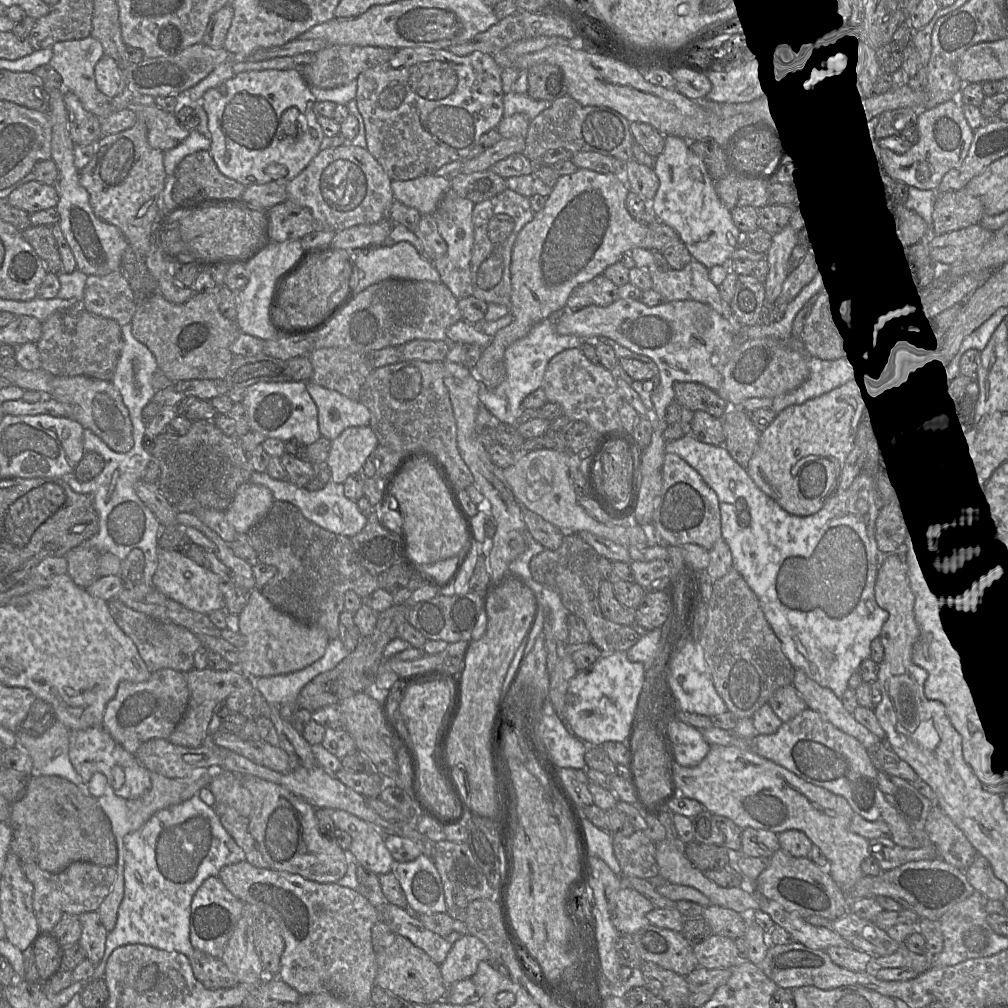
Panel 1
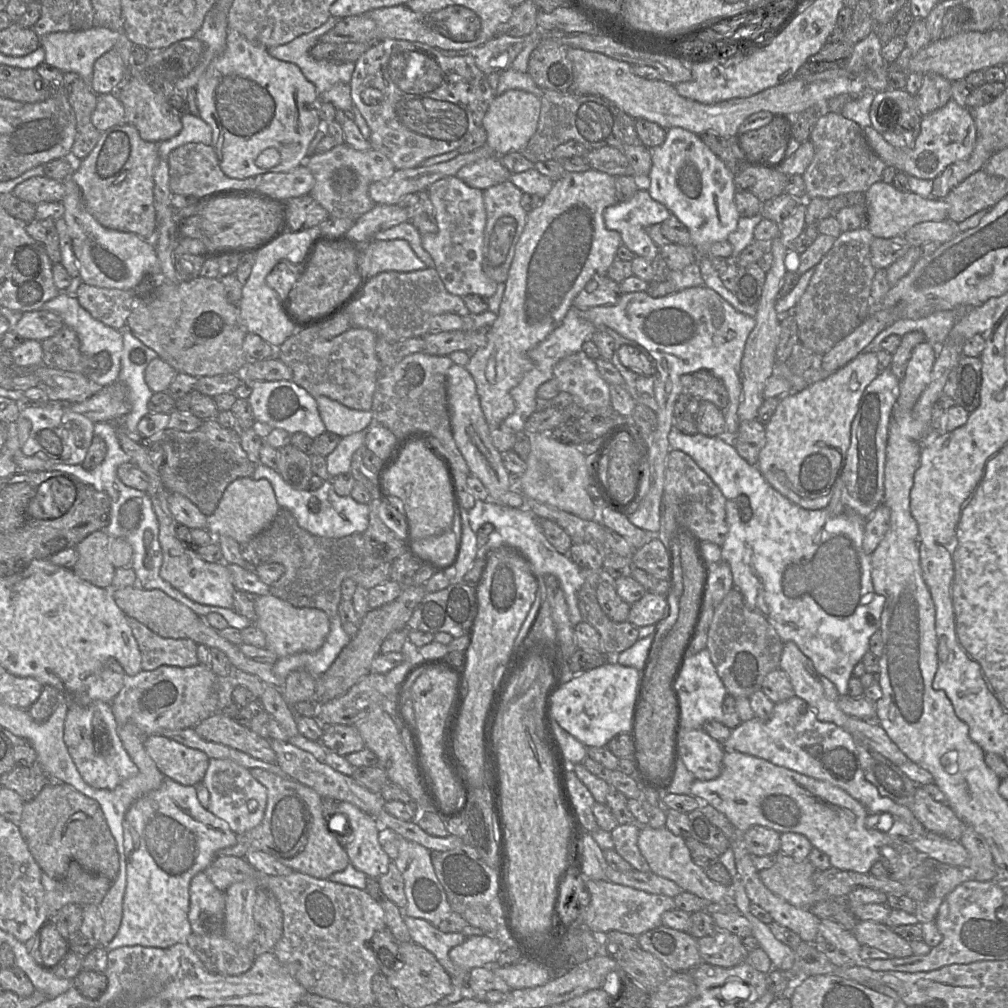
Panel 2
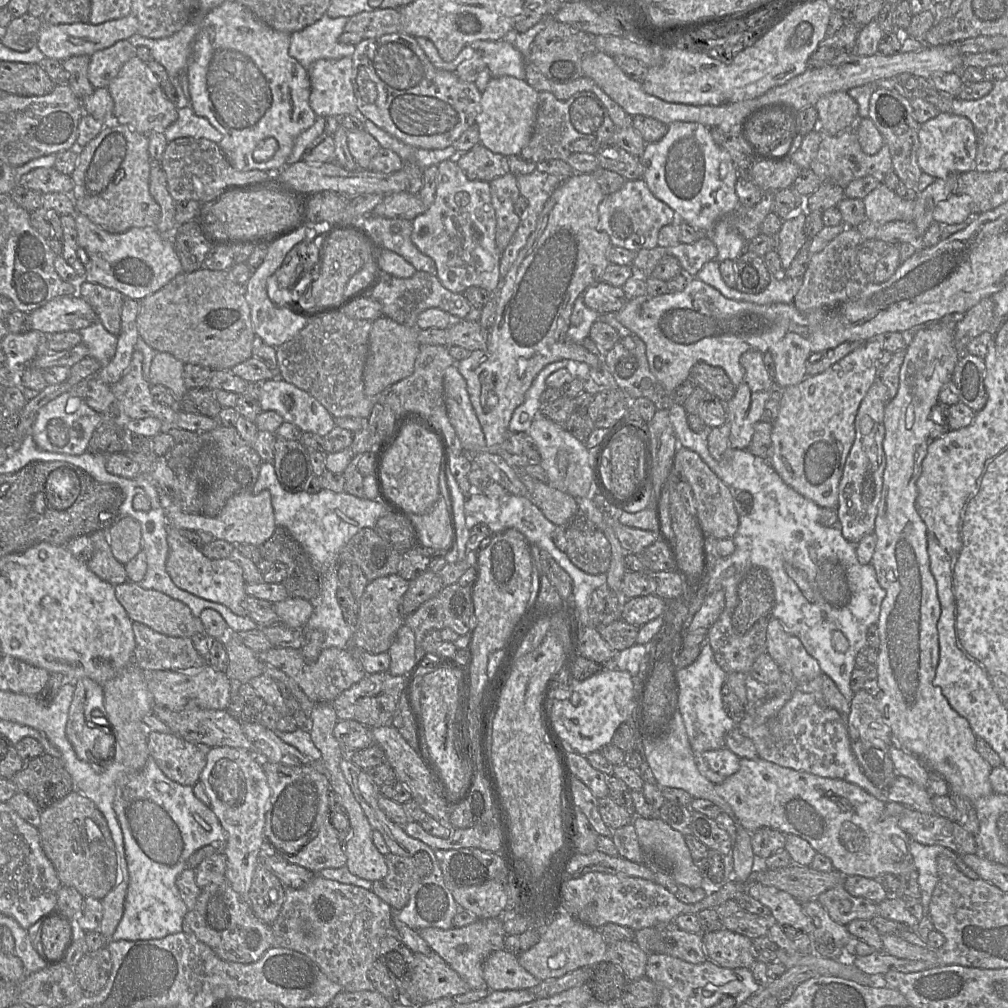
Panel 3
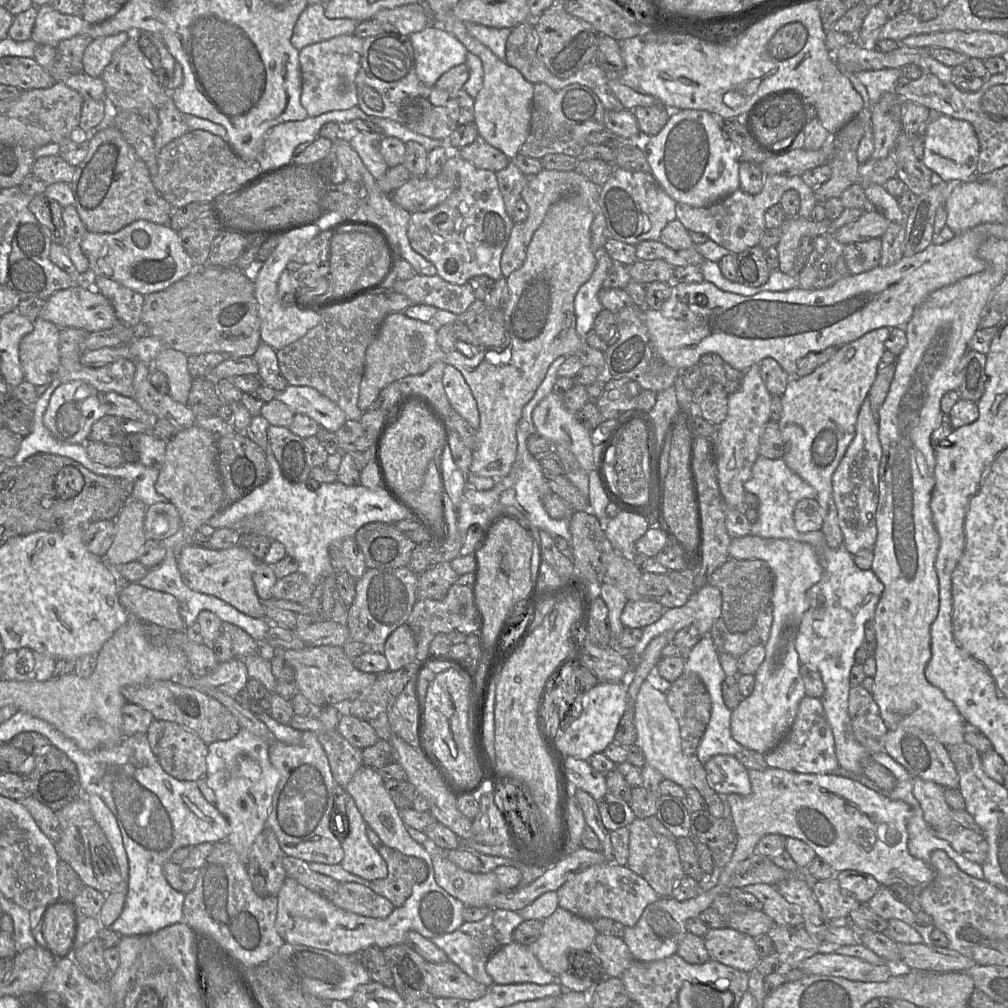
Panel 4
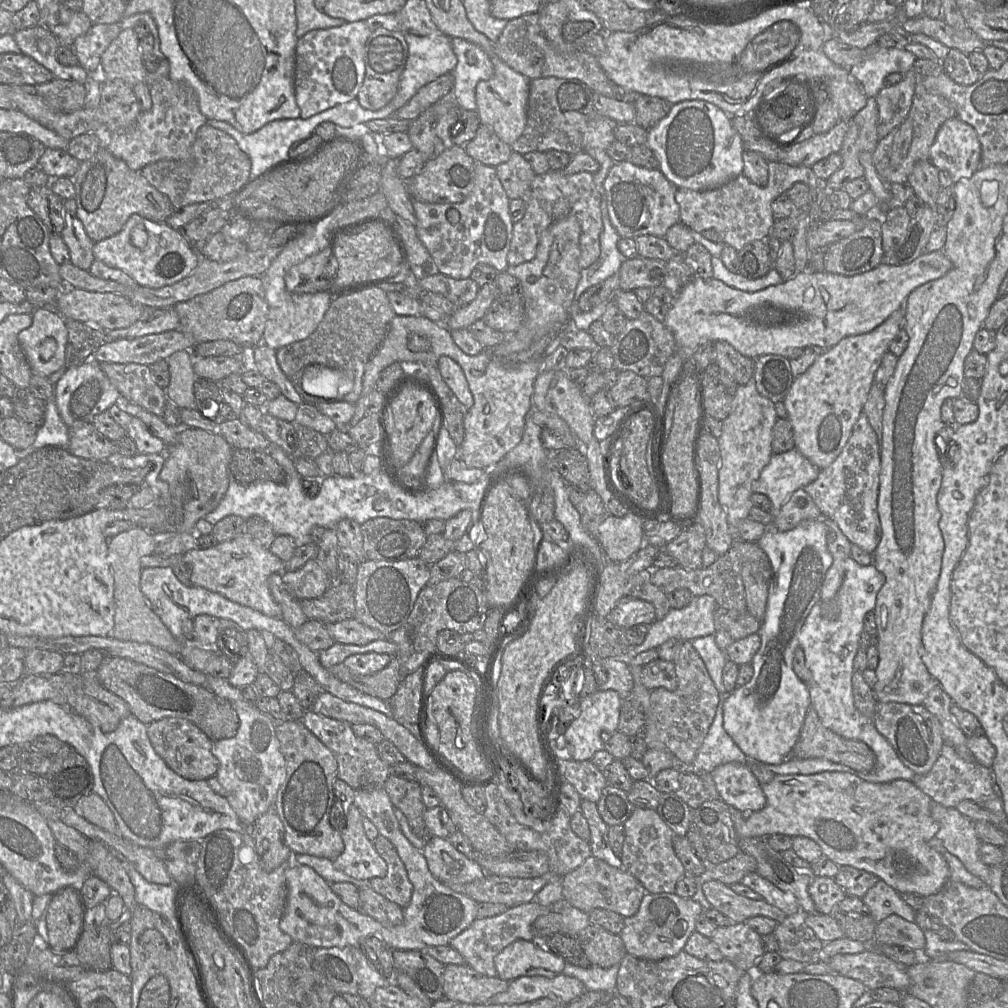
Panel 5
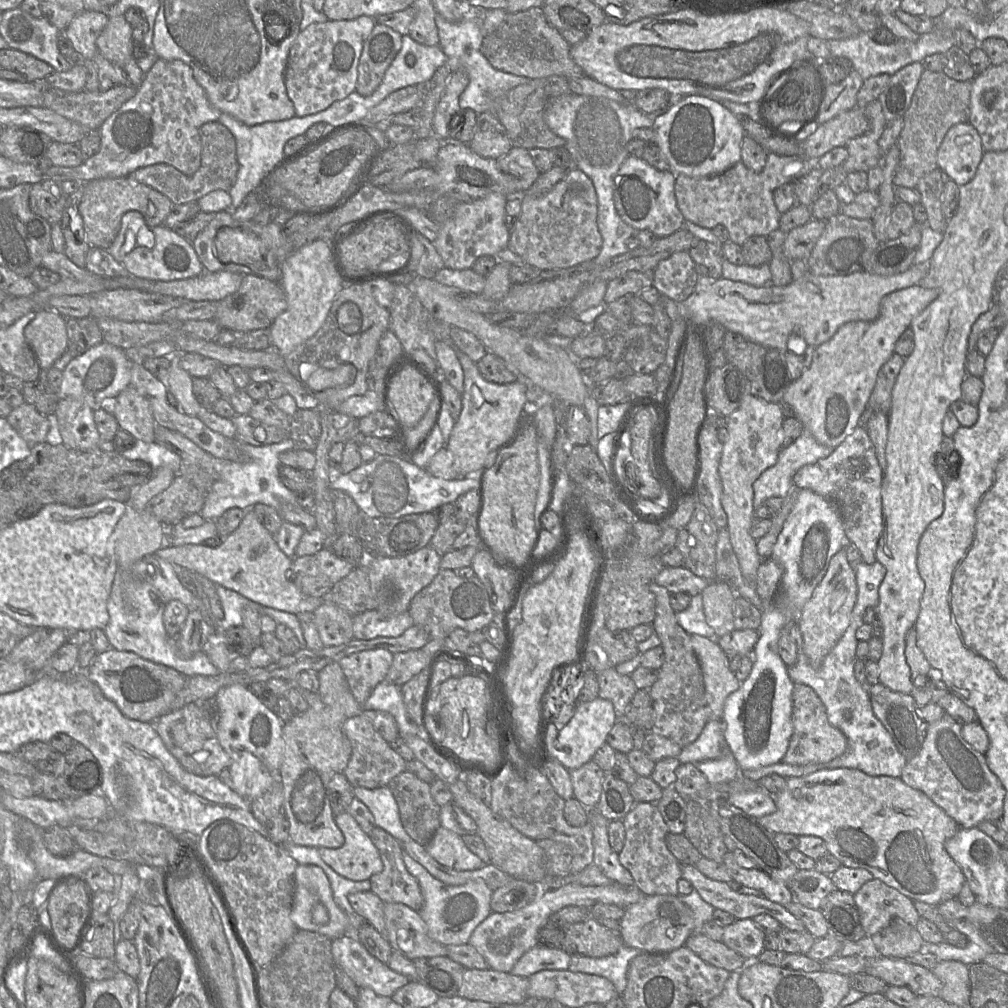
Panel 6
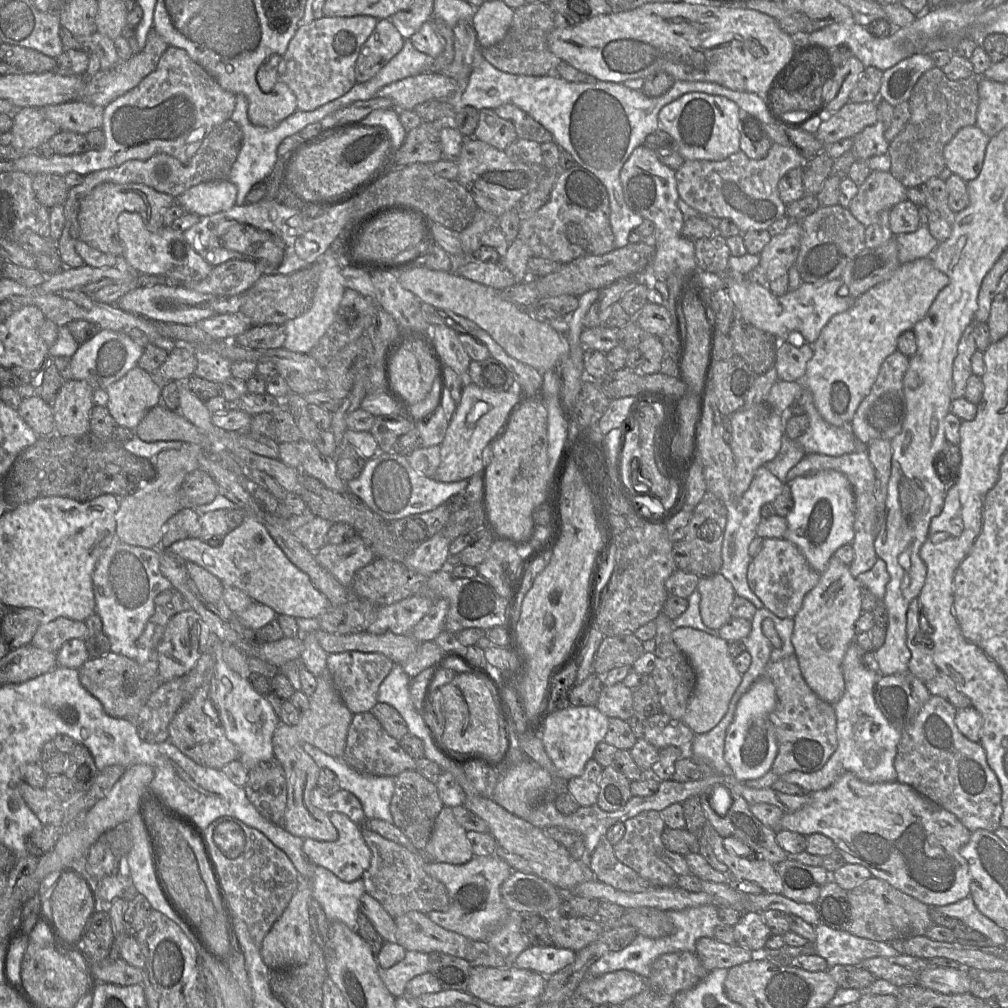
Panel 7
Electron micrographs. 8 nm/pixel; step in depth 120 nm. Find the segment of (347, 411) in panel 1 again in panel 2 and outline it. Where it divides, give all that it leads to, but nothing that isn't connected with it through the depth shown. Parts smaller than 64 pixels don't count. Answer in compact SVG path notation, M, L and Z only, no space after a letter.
M318 396L315 399L326 431L335 433L341 438L365 432L373 422L371 410L350 409L326 396Z

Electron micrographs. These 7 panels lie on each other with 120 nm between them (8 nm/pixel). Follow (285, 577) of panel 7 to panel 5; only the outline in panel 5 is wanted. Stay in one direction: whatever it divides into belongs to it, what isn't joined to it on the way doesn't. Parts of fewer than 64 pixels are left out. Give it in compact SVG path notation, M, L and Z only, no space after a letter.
M242 532L235 538L221 542L211 548L191 548L184 554L162 557L149 554L140 559L141 568L172 567L183 559L188 565L192 586L206 588L229 600L250 607L270 617L281 617L281 607L273 598L267 580L274 573L285 571L285 562L274 555L270 549L261 546L250 534Z

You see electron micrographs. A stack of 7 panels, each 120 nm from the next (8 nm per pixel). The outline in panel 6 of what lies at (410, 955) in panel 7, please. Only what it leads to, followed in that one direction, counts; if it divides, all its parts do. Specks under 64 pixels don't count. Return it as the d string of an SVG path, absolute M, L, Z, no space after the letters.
M345 934L332 940L331 953L335 966L340 967L358 988L369 988L380 996L391 997L395 991L410 982L408 977L391 970L386 964L372 956L354 934Z

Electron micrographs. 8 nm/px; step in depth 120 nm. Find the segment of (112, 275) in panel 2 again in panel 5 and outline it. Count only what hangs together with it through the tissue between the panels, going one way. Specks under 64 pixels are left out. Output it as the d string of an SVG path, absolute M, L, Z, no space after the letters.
M132 214L117 234L95 242L93 256L112 268L122 270L140 286L149 288L174 284L190 275L200 263L200 255L190 247L178 230L169 227L165 222L154 222L138 214Z

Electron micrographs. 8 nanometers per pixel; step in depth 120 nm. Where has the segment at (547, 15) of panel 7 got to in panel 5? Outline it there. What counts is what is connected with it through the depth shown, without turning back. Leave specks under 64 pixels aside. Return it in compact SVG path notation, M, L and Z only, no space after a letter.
M536 12L508 20L503 32L494 43L496 54L505 64L530 80L546 77L579 80L594 93L621 99L623 88L609 79L596 57L586 51L557 51L543 34L539 18L540 14Z

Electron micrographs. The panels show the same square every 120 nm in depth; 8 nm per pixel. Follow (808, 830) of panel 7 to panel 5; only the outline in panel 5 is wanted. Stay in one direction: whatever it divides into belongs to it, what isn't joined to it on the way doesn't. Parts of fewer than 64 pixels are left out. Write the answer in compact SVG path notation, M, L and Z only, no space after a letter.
M825 771L811 775L775 774L772 781L762 785L762 789L766 796L766 805L763 809L756 812L742 812L735 807L730 807L730 813L738 838L769 837L773 834L784 834L791 837L808 837L814 840L821 847L823 854L837 865L852 866L872 873L899 894L914 893L921 897L927 897L940 891L950 881L949 867L946 860L937 850L928 845L939 829L938 824L931 815L932 799L911 781L899 779L886 783L873 783L847 772Z

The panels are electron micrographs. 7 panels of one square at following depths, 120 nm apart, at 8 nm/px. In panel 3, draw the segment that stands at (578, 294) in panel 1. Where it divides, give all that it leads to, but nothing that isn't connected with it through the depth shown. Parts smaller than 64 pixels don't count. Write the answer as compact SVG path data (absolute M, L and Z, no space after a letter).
M602 281L588 287L583 293L583 299L588 308L600 314L617 313L628 301L621 287Z

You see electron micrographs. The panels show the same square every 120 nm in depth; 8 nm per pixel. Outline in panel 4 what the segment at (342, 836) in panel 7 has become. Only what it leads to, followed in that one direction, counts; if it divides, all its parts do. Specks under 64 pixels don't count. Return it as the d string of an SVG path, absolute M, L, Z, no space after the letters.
M347 794L346 814L349 834L342 841L344 857L340 863L341 867L368 881L386 878L386 862L371 844L367 835L368 825L350 794Z

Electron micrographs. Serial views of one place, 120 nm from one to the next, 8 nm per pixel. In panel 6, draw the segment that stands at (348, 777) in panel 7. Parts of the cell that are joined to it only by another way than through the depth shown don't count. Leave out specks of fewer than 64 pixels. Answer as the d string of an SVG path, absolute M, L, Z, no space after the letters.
M388 786L375 789L353 787L353 794L373 814L376 827L384 829L400 843L414 841L402 825L398 805Z

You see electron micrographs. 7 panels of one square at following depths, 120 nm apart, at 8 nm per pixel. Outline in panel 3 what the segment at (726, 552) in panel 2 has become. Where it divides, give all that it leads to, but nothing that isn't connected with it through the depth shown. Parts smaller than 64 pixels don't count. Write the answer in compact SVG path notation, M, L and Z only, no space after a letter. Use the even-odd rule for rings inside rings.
M675 404L669 409L669 417L670 421L672 423L676 438L677 438L677 443L679 447L684 447L689 450L692 450L696 452L702 460L709 466L709 468L732 490L732 491L747 491L749 492L752 497L753 497L753 506L751 507L750 510L748 510L747 515L741 515L738 507L737 507L737 502L734 501L734 496L733 496L733 502L734 506L736 509L736 512L739 516L739 527L732 538L735 544L735 551L732 555L730 555L727 558L720 559L720 561L716 564L714 569L712 571L708 572L708 575L706 576L706 596L714 593L715 591L718 590L723 590L725 592L725 610L724 611L734 611L736 606L737 606L737 601L738 601L738 596L737 596L737 587L738 584L743 577L743 575L753 567L759 567L762 568L767 572L769 575L773 587L774 587L774 593L775 593L775 603L774 607L771 612L771 617L779 620L785 630L790 633L791 635L797 637L803 647L805 648L806 652L814 658L819 666L822 672L827 675L836 685L840 693L843 695L843 697L846 699L847 702L850 703L851 699L853 698L854 692L850 688L850 677L852 675L853 670L855 669L855 659L857 654L864 649L867 646L867 632L870 626L872 625L877 625L879 615L880 615L880 609L882 602L886 596L886 591L880 586L878 579L876 577L876 572L874 567L871 564L868 565L862 565L859 563L857 555L856 555L856 544L853 544L849 541L847 541L843 535L842 531L838 529L837 527L825 527L822 526L819 523L819 518L820 518L820 507L815 504L813 501L803 497L799 493L797 493L794 489L792 489L790 486L788 486L782 478L779 476L779 474L774 470L774 468L770 465L770 463L760 457L757 457L753 455L751 452L749 452L747 449L746 450L740 450L740 449L733 449L729 447L726 452L724 453L723 457L721 460L716 460L714 459L711 454L709 453L708 449L708 433L711 428L706 428L706 431L702 431L700 433L696 433L692 431L688 425L687 417L688 414L684 408L683 405L678 405ZM787 567L793 567L794 569L801 571L804 576L806 577L808 584L809 584L809 591L802 592L801 589L797 586L797 584L794 582L794 580L788 575L786 569ZM834 631L840 631L842 632L845 637L848 639L849 642L849 648L846 652L844 653L838 653L835 651L832 645L832 633Z

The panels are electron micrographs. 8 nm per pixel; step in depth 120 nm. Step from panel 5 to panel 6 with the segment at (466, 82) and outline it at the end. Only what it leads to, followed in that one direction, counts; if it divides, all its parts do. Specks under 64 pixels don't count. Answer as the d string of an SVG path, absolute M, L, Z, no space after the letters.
M436 12L435 22L438 28L439 46L447 57L451 73L462 70L469 77L468 86L459 97L461 109L472 109L477 114L486 111L495 113L497 99L502 99L510 90L529 81L526 77L509 74L491 66L481 52L484 31L473 16L466 16L463 20L452 23Z

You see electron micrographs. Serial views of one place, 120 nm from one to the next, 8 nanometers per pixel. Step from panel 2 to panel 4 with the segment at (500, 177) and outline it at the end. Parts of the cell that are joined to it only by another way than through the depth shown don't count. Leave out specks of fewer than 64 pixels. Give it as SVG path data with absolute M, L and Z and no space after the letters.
M480 135L471 144L460 148L458 154L475 167L495 173L505 169L510 162L502 151L491 146Z

